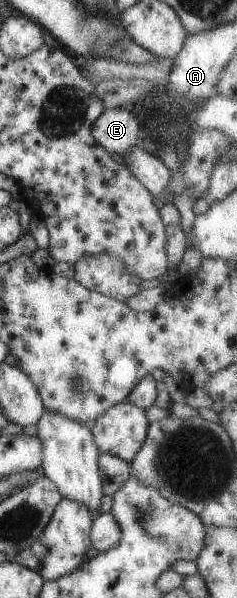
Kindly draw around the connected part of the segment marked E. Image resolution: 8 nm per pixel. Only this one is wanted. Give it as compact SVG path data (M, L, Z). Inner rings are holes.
M108 108L92 121L91 132L96 143L110 155L124 156L132 145L140 143L142 130L138 126L138 118L131 112Z

